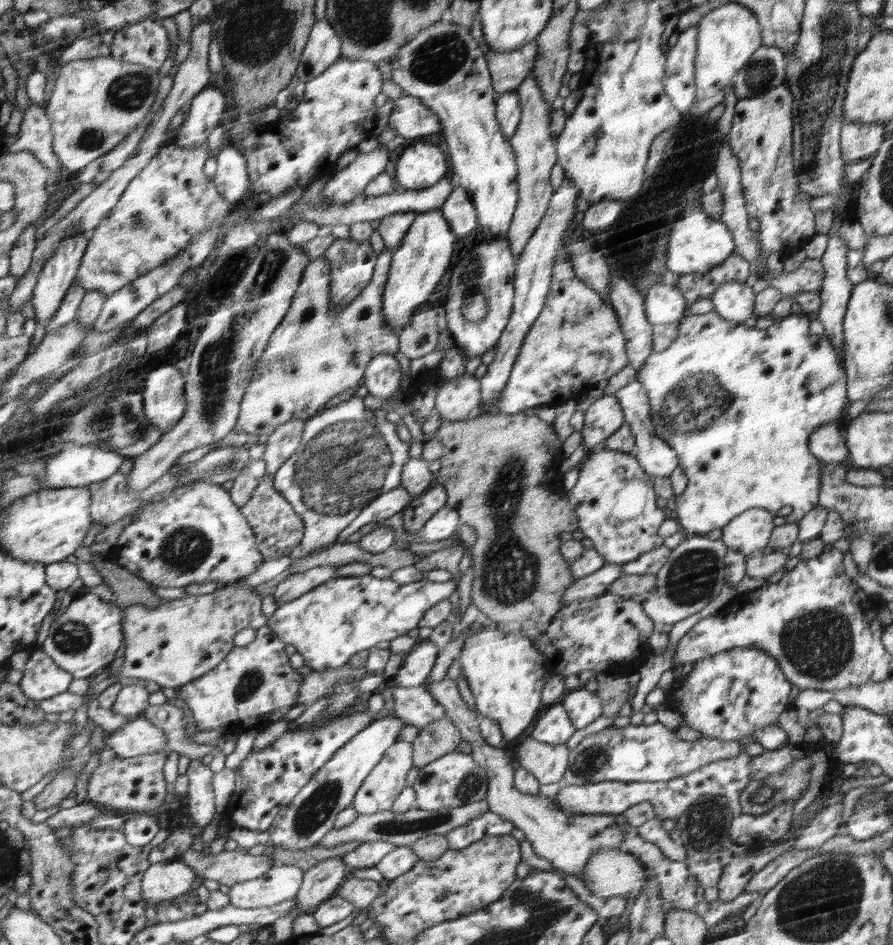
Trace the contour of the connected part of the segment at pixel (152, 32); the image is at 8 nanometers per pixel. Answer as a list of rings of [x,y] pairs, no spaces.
[[[148,17],[117,31],[111,47],[113,56],[126,63],[142,64],[158,70],[170,58],[172,40],[163,19]]]

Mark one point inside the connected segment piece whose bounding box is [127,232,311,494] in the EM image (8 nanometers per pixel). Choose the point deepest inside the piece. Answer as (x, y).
(223, 362)

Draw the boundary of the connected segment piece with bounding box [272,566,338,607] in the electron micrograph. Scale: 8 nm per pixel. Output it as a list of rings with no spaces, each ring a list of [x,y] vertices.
[[[320,566],[299,574],[289,575],[273,589],[272,598],[278,607],[282,607],[282,604],[302,597],[306,592],[316,589],[320,584],[334,578],[337,568]]]

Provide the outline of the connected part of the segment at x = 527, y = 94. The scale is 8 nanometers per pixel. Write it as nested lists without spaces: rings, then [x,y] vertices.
[[[530,74],[525,82],[515,90],[522,99],[522,121],[515,132],[515,136],[509,139],[515,154],[520,154],[520,210],[516,211],[516,222],[512,224],[512,234],[506,234],[508,242],[511,243],[512,254],[516,258],[522,254],[530,236],[538,228],[540,220],[547,211],[551,197],[554,195],[554,188],[551,186],[550,171],[557,163],[557,152],[555,140],[550,136],[549,117],[546,102],[541,96],[533,74]]]

